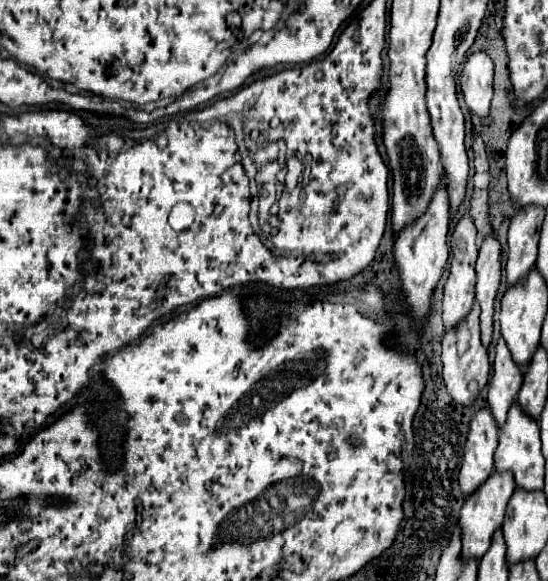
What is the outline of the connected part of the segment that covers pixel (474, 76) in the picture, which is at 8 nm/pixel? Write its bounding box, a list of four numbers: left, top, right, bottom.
[460,51,494,117]

